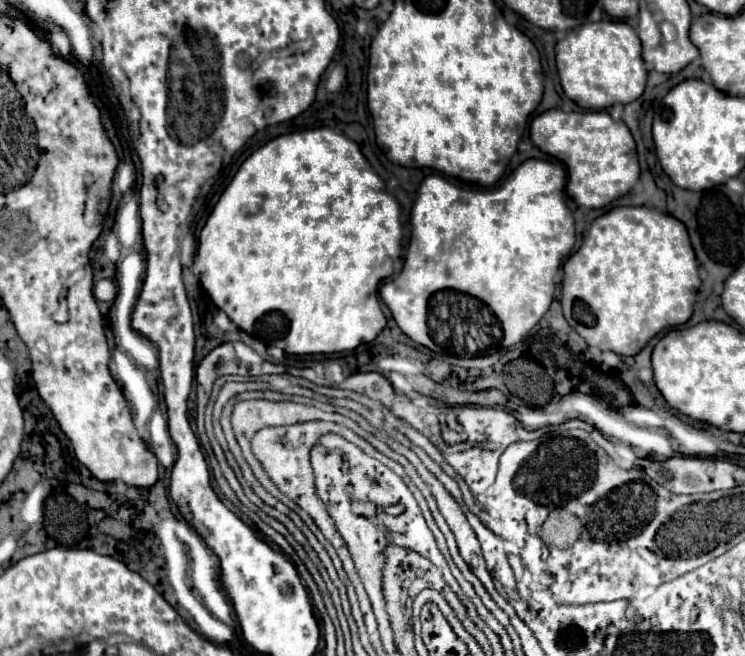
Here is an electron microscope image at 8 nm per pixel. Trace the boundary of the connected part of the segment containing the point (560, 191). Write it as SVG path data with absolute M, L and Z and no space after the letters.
M528 159L524 161L502 185L494 189L484 189L484 191L466 191L460 189L452 183L448 183L440 175L430 175L422 181L418 189L418 199L412 207L412 229L414 229L414 239L410 241L404 269L394 281L388 281L380 287L380 297L392 311L394 321L402 329L404 335L408 335L412 341L418 345L428 347L434 353L448 355L448 357L478 357L478 355L492 355L498 353L500 349L516 345L548 311L552 297L554 297L554 275L562 267L562 261L570 255L574 247L574 217L570 209L564 203L564 185L566 185L566 171L560 163L550 163L542 159Z

